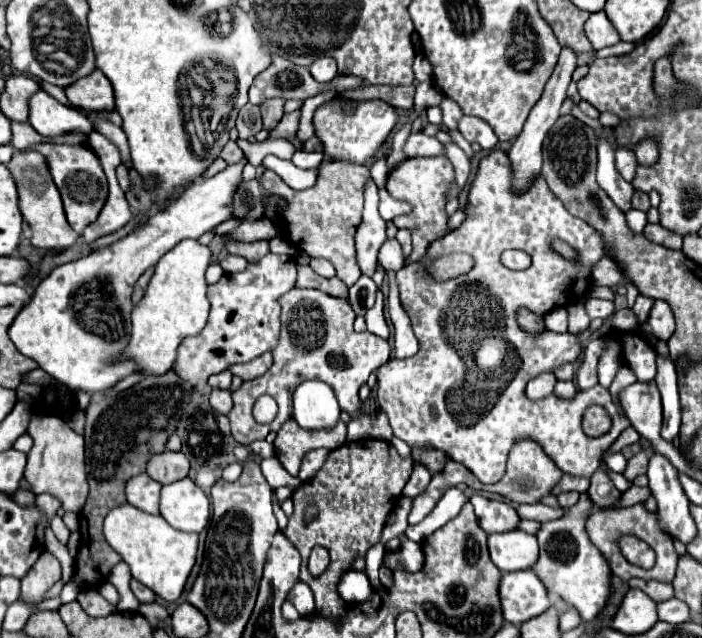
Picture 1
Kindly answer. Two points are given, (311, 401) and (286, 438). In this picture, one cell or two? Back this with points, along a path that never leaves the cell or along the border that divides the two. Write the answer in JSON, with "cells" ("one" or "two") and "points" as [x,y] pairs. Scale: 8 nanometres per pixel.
{"cells":"two","points":[[292,418],[295,418],[302,428],[308,430],[333,429],[335,425],[338,425],[338,422],[340,420]]}

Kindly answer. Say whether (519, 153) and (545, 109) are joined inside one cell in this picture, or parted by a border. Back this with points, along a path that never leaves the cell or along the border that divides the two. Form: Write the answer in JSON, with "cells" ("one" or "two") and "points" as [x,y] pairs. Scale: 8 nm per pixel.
{"cells":"one","points":[[531,132]]}

